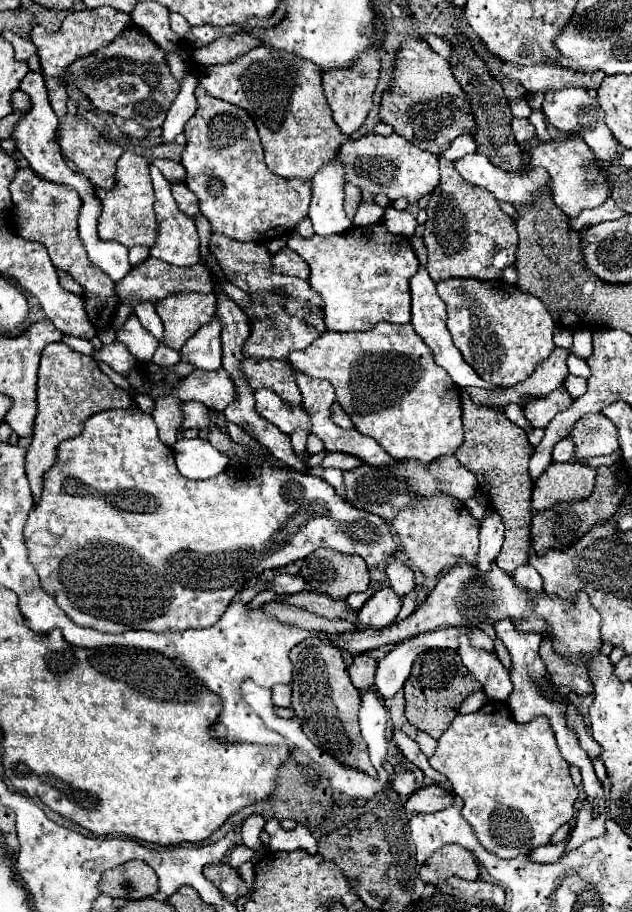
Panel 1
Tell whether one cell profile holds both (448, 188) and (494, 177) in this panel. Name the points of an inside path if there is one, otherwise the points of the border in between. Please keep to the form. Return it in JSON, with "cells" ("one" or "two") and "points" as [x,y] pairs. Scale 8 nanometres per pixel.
{"cells":"two","points":[[453,162],[457,173],[466,182],[489,190],[496,197],[496,200],[499,201]]}

